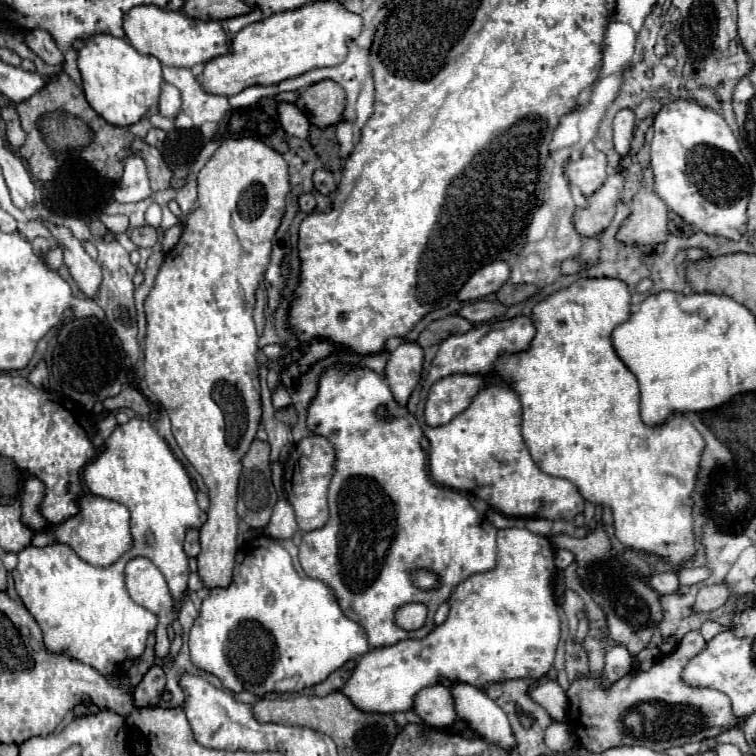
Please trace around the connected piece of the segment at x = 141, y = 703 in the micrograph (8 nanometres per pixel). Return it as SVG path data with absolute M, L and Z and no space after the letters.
M153 665L145 673L143 681L133 691L135 707L139 707L139 709L155 707L159 703L159 695L163 689L165 689L165 671L161 665Z

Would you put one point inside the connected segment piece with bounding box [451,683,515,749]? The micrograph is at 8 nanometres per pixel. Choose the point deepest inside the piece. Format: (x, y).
(485, 716)

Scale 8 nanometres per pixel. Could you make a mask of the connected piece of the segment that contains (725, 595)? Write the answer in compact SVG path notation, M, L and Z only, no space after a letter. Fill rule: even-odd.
M727 583L701 587L697 593L695 611L713 611L713 609L725 605L729 601L729 597L731 597L731 589Z

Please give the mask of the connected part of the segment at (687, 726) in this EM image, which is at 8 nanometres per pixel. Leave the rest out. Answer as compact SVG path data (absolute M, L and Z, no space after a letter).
M691 631L679 641L679 647L675 647L675 651L665 655L649 671L629 673L611 689L603 689L601 679L583 677L575 681L567 691L567 719L575 737L579 737L583 747L591 753L601 753L621 745L641 745L653 751L665 751L675 745L713 739L727 729L745 725L743 717L739 719L733 715L731 699L723 691L703 691L701 687L689 687L681 679L687 663L697 653L701 653L703 647L705 639L701 637L701 633Z

